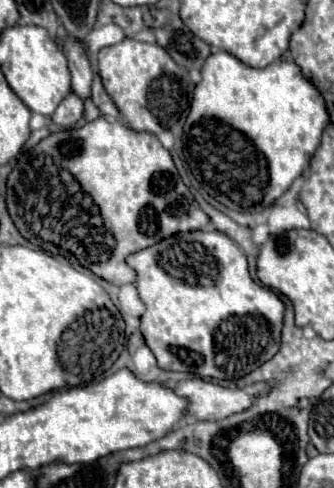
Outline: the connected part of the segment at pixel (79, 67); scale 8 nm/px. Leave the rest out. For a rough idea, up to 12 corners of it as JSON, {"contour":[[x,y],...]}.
{"contour":[[65,41],[73,93],[91,97],[91,63],[85,45]]}

